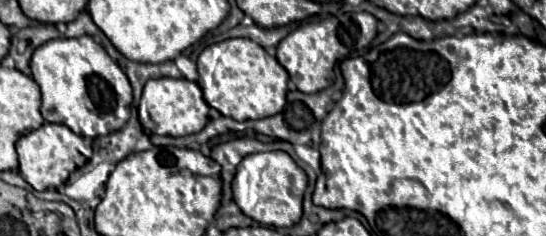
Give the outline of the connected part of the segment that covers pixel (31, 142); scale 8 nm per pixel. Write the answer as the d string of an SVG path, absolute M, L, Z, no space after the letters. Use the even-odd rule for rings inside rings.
M45 122L41 128L31 130L23 134L17 140L17 154L19 154L19 172L21 176L35 188L35 190L47 190L51 186L61 186L69 174L77 168L82 167L87 159L93 156L92 139L80 137L71 132L67 126L62 124L49 124ZM65 144L72 144L78 151L70 153ZM84 156L87 158L85 158Z

